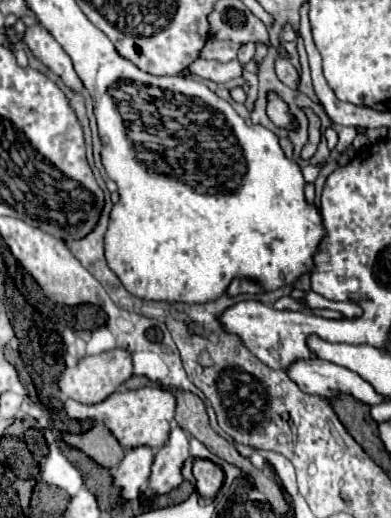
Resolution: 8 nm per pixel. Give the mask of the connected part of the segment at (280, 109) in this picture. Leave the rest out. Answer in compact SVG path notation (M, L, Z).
M270 91L268 97L266 97L266 113L268 113L270 121L272 121L276 127L280 127L280 129L294 131L294 129L298 127L298 123L296 123L296 119L294 119L294 115L290 113L288 105L286 105L284 99L282 99L278 93L274 93L274 91Z

